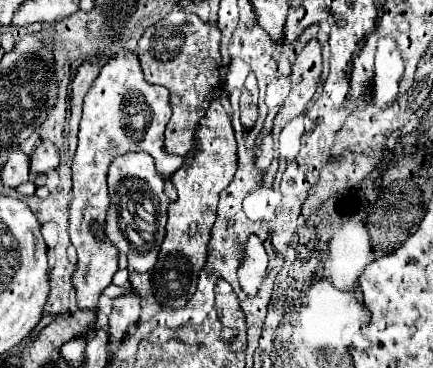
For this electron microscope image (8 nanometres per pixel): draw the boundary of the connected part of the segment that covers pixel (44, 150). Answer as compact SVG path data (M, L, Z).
M41 141L31 155L31 171L47 173L59 167L59 149L51 141Z

